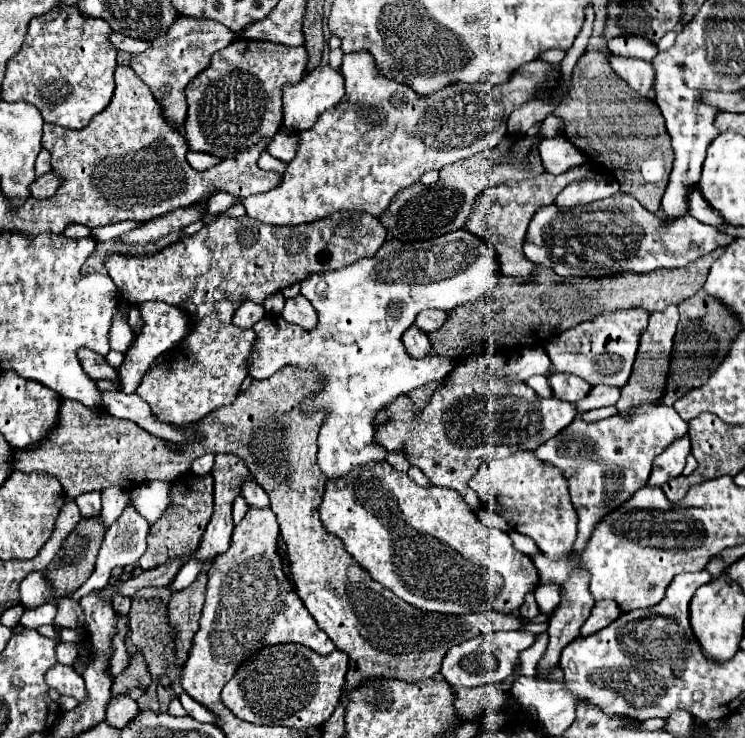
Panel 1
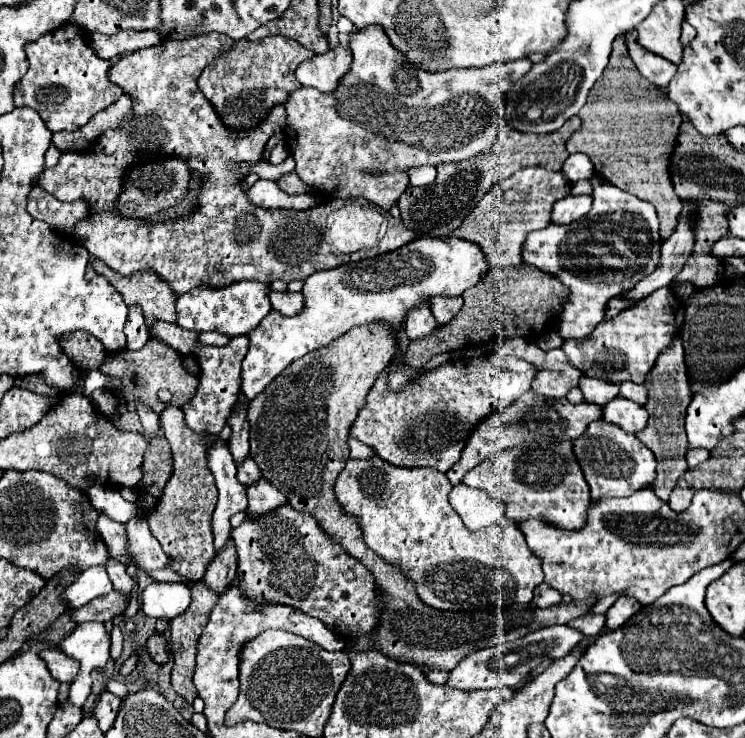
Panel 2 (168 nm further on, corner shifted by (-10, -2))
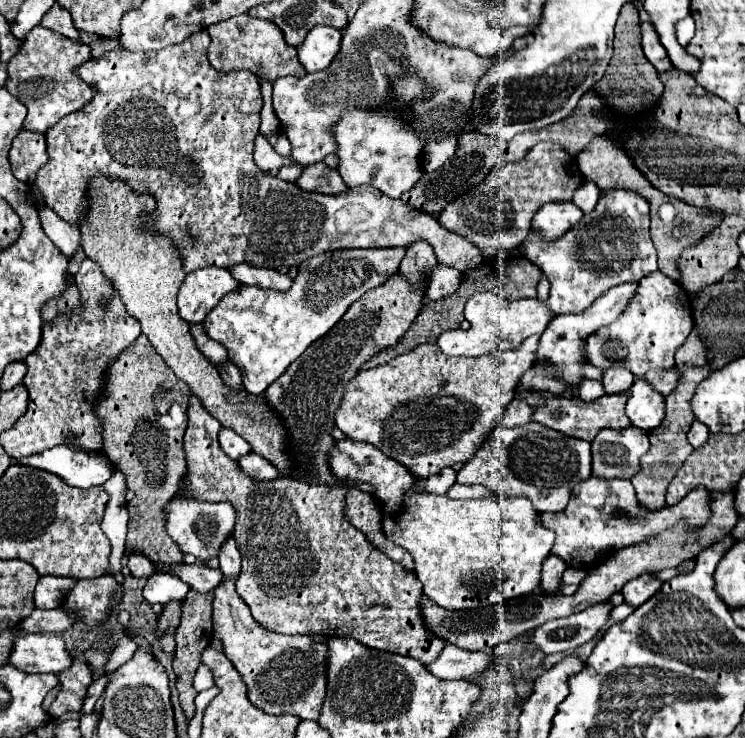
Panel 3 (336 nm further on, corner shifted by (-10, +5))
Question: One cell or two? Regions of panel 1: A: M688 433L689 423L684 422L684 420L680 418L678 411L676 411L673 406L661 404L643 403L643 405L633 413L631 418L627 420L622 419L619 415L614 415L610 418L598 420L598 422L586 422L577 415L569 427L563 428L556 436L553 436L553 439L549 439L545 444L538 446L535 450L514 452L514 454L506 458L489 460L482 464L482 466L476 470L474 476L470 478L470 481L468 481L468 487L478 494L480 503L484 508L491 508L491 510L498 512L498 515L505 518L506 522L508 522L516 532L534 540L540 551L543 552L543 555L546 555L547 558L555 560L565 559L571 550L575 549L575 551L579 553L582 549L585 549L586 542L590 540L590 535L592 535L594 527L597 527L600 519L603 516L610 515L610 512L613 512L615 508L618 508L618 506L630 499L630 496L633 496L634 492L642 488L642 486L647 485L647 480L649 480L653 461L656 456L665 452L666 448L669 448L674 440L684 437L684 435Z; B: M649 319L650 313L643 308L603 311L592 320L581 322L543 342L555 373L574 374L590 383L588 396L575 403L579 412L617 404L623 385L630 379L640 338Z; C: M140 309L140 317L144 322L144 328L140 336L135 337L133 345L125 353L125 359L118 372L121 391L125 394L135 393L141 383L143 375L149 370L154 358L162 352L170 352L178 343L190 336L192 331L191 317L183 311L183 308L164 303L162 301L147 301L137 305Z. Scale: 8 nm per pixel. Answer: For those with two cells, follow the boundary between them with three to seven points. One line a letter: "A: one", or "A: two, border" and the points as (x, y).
A: two, border (532, 452), (558, 468), (566, 480), (570, 501), (578, 519), (573, 548)
B: two, border (591, 387), (597, 384), (609, 384), (621, 388)
C: one

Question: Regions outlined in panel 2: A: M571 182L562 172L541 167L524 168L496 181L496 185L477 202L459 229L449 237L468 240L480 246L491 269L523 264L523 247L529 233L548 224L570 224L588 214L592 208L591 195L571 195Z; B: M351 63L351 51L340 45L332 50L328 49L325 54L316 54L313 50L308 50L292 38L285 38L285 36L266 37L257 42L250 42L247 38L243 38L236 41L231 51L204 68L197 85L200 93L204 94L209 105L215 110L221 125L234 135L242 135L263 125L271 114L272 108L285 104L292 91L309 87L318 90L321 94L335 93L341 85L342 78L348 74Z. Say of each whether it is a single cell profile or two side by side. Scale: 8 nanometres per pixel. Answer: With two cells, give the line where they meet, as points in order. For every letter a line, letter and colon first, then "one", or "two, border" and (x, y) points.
A: two, border (569, 194), (561, 197), (552, 207), (551, 222)
B: two, border (317, 54), (302, 61), (295, 68), (294, 75), (301, 86)

